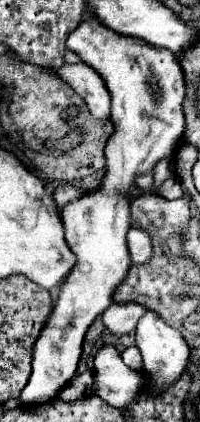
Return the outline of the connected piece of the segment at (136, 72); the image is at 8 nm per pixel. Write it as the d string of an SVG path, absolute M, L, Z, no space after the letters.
M96 17L84 19L68 35L66 47L104 79L112 97L110 121L114 123L114 133L104 149L106 173L100 185L62 207L66 241L76 255L76 265L62 285L60 299L34 345L32 375L22 389L22 403L56 399L74 377L88 327L112 305L112 295L132 265L126 233L132 229L130 201L136 197L136 177L150 173L158 161L170 157L184 133L184 73L172 51L120 35Z

